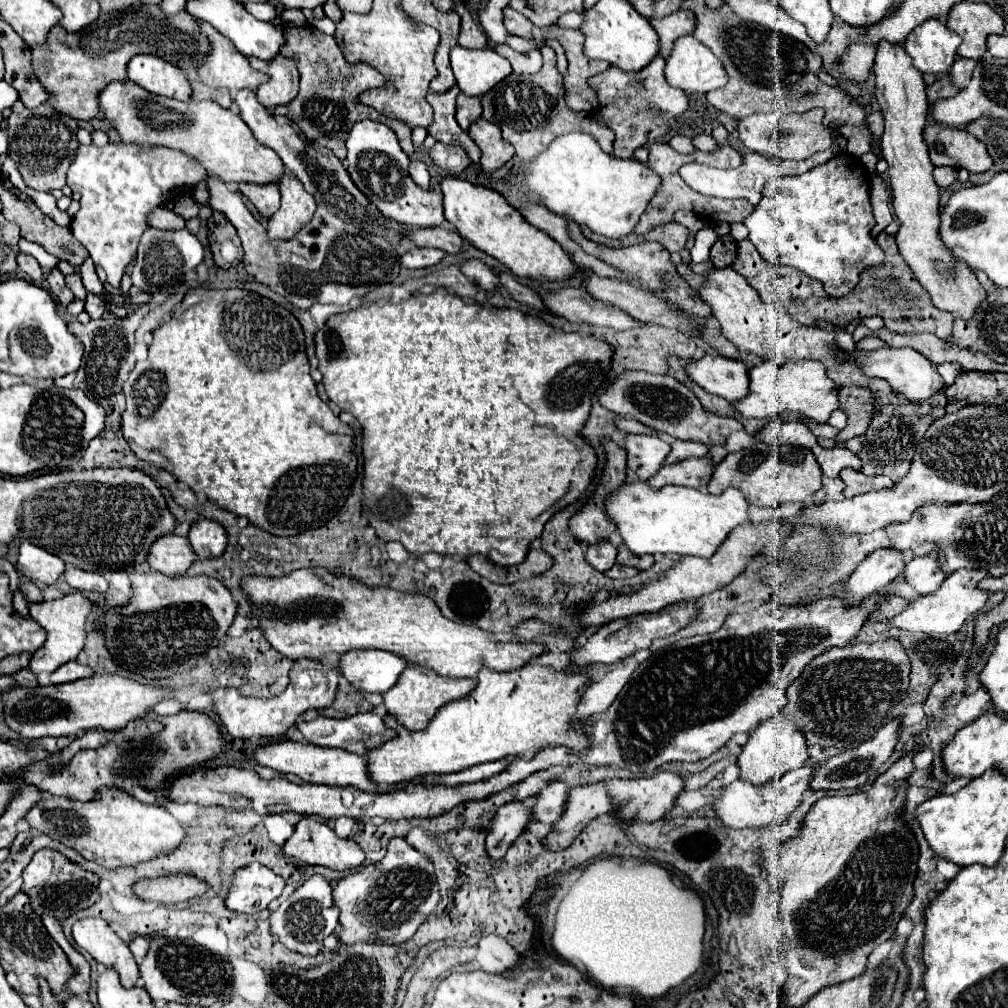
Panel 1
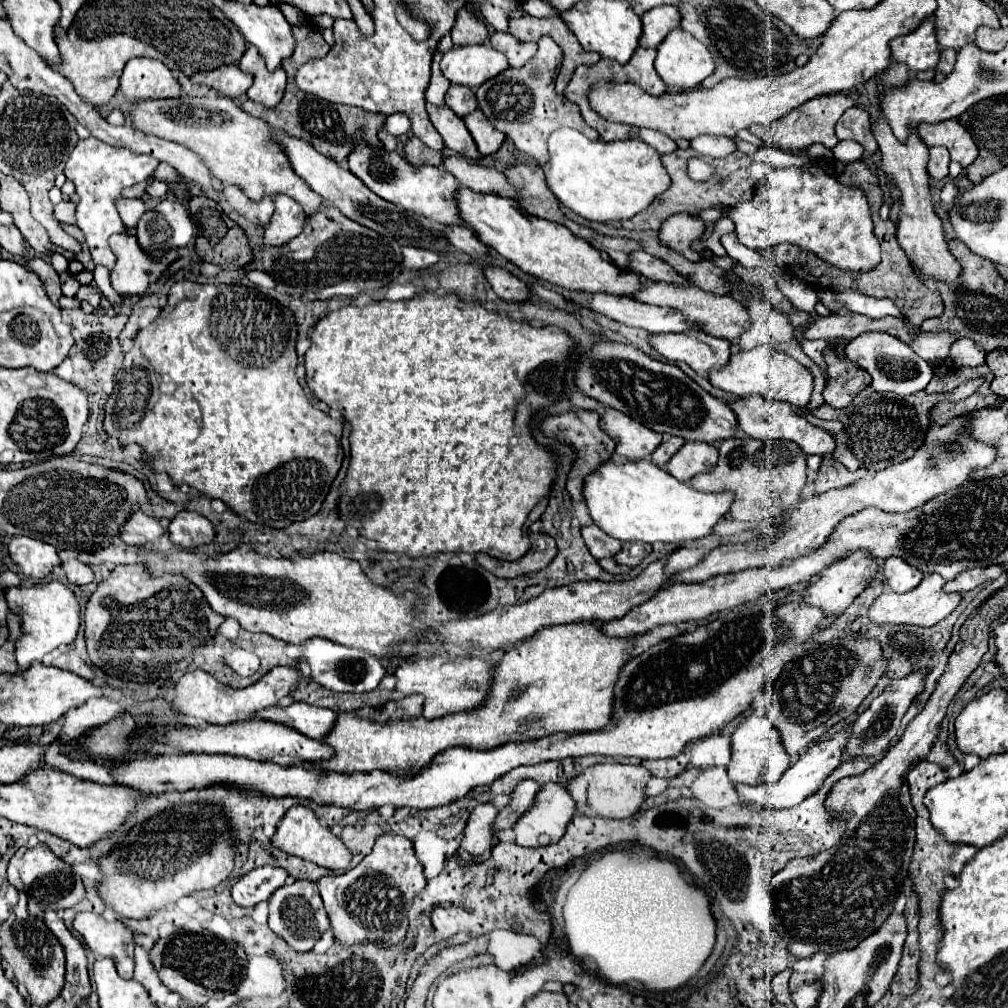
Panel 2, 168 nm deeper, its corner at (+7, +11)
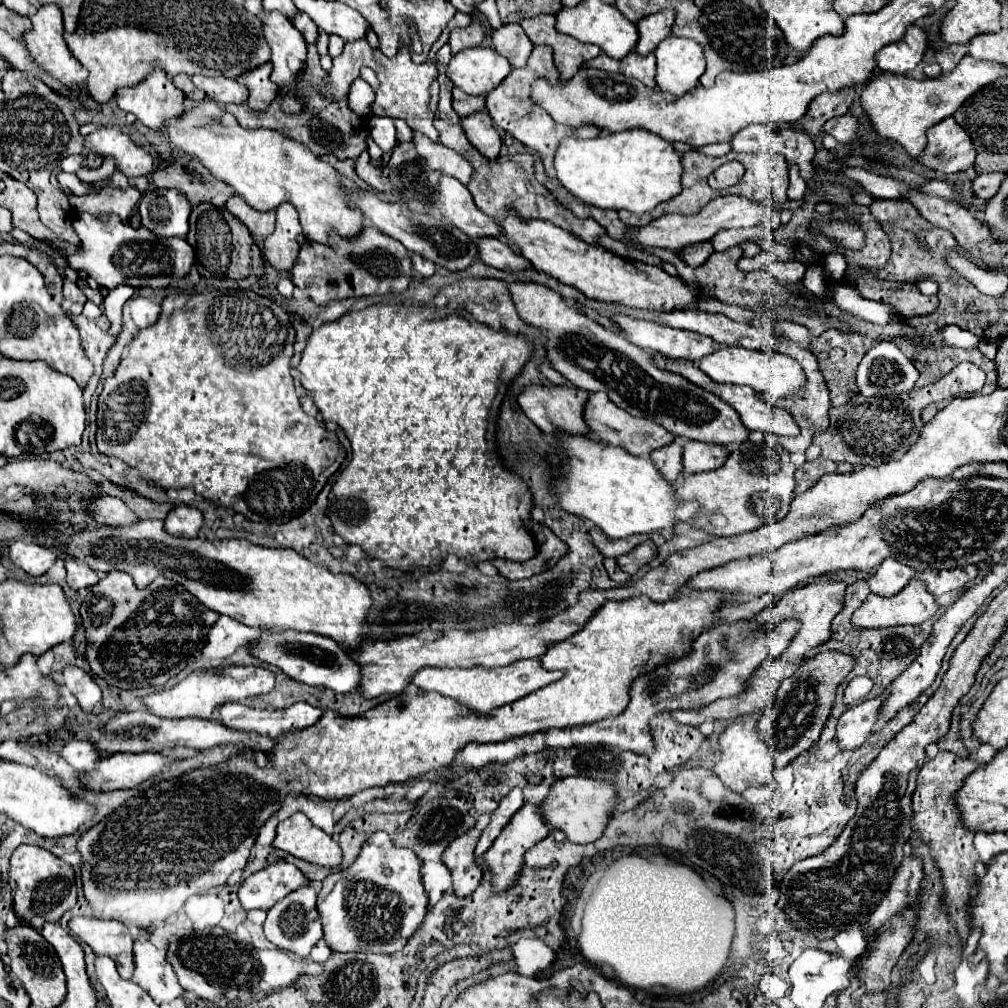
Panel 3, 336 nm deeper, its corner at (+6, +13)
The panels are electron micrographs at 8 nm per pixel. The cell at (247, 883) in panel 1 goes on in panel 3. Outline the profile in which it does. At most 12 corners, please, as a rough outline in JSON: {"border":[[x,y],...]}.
{"border":[[273,863],[239,889],[243,909],[271,909],[309,881],[291,863]]}

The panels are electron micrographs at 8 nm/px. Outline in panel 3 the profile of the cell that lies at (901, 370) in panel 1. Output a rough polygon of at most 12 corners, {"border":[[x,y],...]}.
{"border":[[891,341],[857,369],[865,397],[909,393],[917,367]]}

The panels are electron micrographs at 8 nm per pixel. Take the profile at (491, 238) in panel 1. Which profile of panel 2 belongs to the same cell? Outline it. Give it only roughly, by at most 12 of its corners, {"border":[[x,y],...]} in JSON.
{"border":[[458,191],[466,227],[524,273],[634,297],[620,269],[510,197]]}

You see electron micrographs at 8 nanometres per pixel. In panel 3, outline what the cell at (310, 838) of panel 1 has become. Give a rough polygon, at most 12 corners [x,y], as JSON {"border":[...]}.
{"border":[[301,811],[277,825],[273,847],[339,867],[341,847]]}

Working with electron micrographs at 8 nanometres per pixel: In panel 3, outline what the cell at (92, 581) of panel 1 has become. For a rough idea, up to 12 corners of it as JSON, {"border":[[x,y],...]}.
{"border":[[67,559],[67,583],[71,589],[99,581],[95,571]]}

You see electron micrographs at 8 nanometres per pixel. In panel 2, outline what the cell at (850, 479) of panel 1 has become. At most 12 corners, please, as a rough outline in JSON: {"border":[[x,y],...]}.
{"border":[[824,457],[814,479],[816,493],[854,485],[856,473]]}

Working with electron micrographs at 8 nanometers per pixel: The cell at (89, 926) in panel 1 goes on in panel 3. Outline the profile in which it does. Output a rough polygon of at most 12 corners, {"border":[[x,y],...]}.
{"border":[[73,917],[69,929],[95,955],[133,975],[133,939],[117,921]]}

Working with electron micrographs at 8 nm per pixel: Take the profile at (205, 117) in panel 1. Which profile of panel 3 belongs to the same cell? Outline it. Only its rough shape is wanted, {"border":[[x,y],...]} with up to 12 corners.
{"border":[[215,101],[165,123],[257,211],[293,203],[303,233],[365,223],[343,179],[275,129],[239,127]]}

